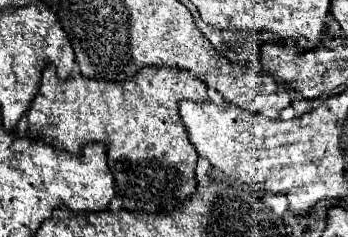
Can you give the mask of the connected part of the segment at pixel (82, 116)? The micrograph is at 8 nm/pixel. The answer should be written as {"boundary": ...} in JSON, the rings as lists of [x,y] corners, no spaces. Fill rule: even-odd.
{"boundary":[[[48,66],[42,72],[38,94],[28,110],[28,136],[32,140],[42,140],[58,150],[78,154],[90,142],[102,142],[108,148],[108,166],[116,180],[116,194],[122,198],[122,208],[128,212],[172,212],[182,206],[188,198],[196,194],[196,160],[198,154],[188,140],[186,126],[180,118],[178,104],[182,100],[206,102],[206,84],[184,70],[166,70],[166,68],[146,68],[138,72],[138,78],[130,82],[94,82],[86,78],[68,78],[60,80],[54,66]]]}

